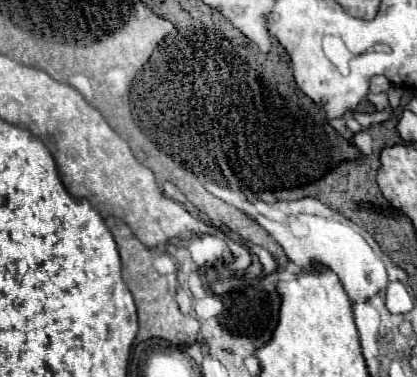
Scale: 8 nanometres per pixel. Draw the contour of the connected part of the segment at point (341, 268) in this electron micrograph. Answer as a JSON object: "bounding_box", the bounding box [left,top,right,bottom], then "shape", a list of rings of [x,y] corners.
{"bounding_box":[252,214,388,302],"shape":[[[310,214],[298,216],[298,224],[294,228],[290,228],[288,224],[268,220],[264,216],[252,216],[252,218],[270,232],[270,236],[284,248],[286,256],[294,264],[298,264],[304,272],[314,272],[318,266],[326,266],[332,272],[336,272],[346,294],[354,302],[366,302],[388,286],[384,262],[374,254],[374,250],[368,246],[362,234],[356,232],[352,226]]]}

